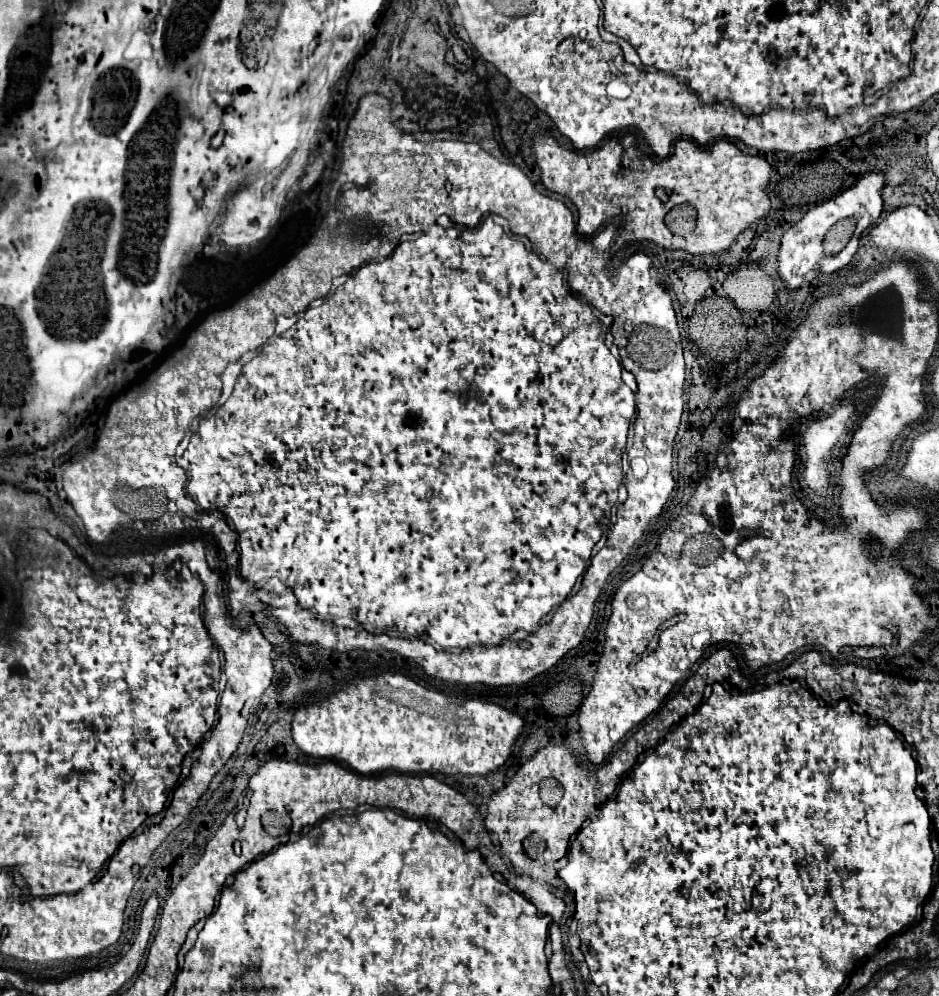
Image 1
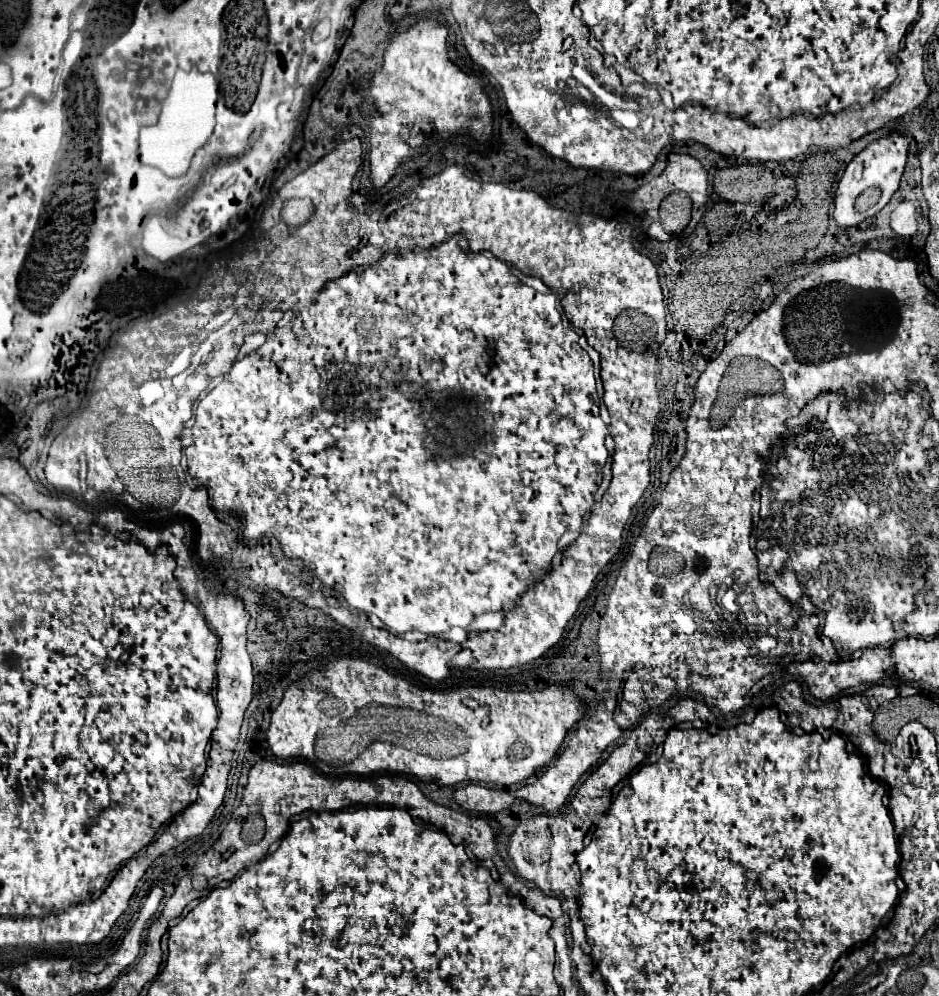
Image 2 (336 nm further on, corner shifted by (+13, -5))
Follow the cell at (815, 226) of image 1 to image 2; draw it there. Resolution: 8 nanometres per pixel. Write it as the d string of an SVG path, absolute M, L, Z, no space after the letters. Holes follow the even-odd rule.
M891 133L887 137L881 137L873 143L869 143L861 153L857 153L853 157L853 161L847 165L839 185L837 185L837 191L835 191L835 219L837 219L837 225L841 227L851 227L851 225L857 225L861 221L865 221L867 217L875 215L879 209L883 209L891 195L899 189L899 181L901 181L901 175L903 175L903 169L905 169L905 163L907 163L907 155L909 155L909 137L907 135L901 135L901 133ZM867 187L875 187L883 191L880 194L878 202L875 207L859 213L855 211L855 199L859 197L859 193L867 190Z

